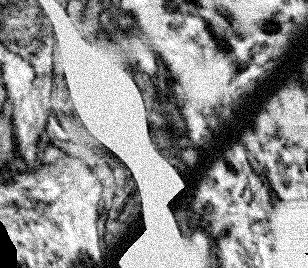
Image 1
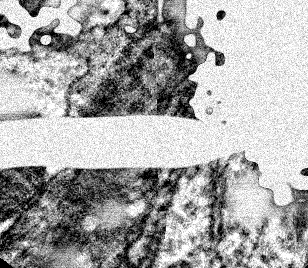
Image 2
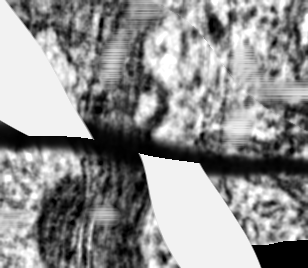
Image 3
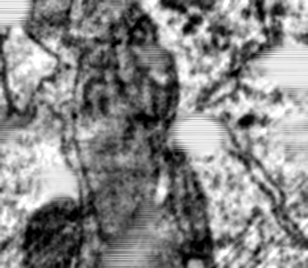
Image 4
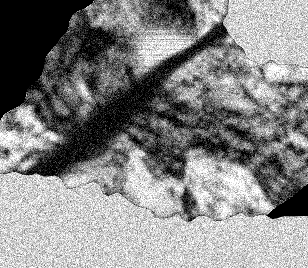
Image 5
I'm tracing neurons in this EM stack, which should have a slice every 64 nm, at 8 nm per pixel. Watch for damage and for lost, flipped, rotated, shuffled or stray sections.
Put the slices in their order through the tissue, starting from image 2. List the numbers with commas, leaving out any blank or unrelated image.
2, 4, 5, 1, 3

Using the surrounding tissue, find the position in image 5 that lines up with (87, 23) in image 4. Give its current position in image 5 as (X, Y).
(270, 128)

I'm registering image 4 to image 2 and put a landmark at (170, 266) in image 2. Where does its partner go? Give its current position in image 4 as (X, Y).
(244, 224)

